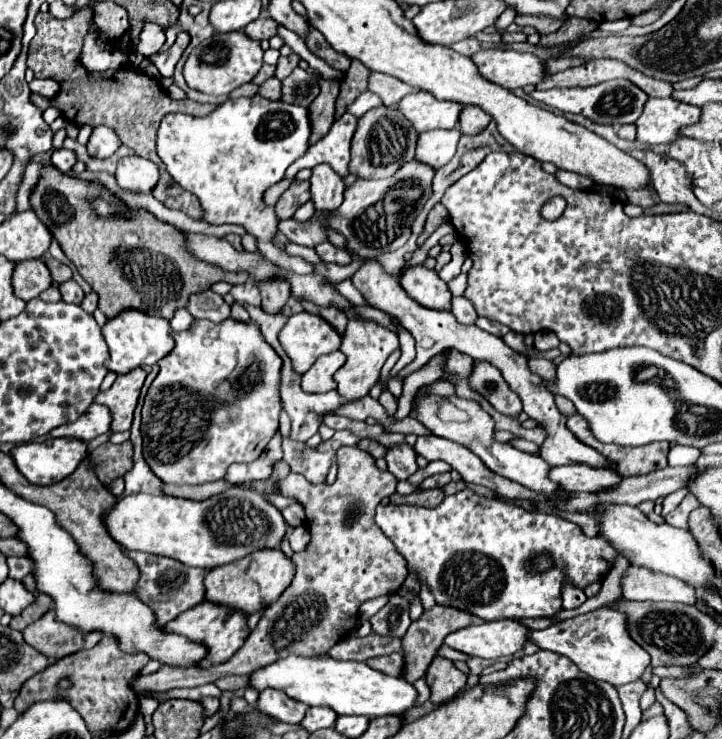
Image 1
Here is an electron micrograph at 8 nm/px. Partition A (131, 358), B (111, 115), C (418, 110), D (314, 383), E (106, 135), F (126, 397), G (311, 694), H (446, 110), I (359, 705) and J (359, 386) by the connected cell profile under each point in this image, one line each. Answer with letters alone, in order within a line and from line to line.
A
B
C H
D
E
F
G I
J

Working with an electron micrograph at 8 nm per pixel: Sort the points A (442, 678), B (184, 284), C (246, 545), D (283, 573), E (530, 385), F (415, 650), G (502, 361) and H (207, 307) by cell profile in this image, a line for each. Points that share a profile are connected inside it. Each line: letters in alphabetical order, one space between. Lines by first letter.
A
B
C
D
E G
F
H

